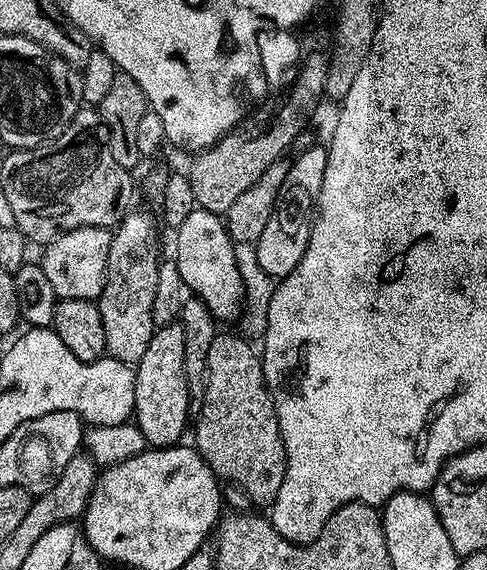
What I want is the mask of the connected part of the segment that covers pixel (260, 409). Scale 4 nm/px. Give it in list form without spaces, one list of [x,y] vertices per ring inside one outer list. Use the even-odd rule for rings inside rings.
[[[218,332],[211,342],[207,354],[203,404],[196,419],[198,422],[194,446],[212,472],[221,481],[228,480],[227,483],[244,491],[252,504],[271,505],[281,488],[287,460],[272,396],[268,392],[268,385],[264,378],[263,361],[259,353],[257,351],[255,353],[244,339],[234,334]]]

